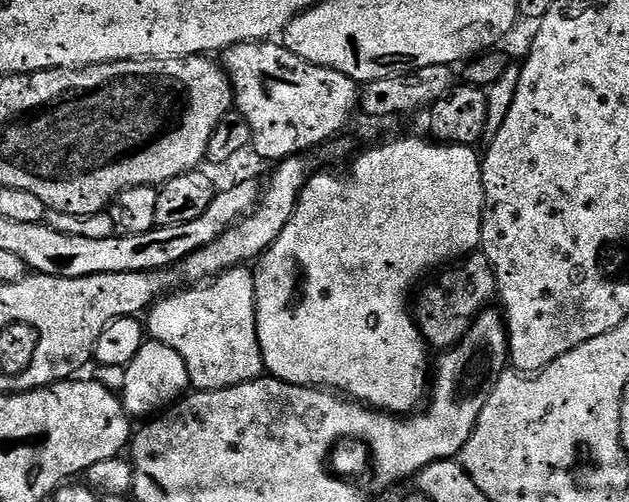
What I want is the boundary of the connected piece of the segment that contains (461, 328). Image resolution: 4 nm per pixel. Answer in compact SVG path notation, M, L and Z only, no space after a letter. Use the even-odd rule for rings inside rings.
M481 250L459 259L453 266L439 271L437 276L438 281L435 284L430 284L422 293L417 293L416 307L412 315L427 345L431 349L445 350L462 343L472 322L489 305L486 303L492 298L495 299L498 283L492 262L488 262Z

